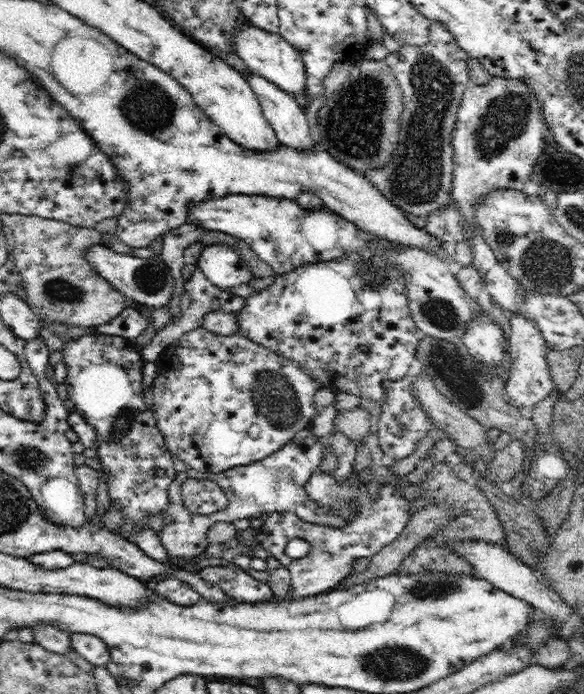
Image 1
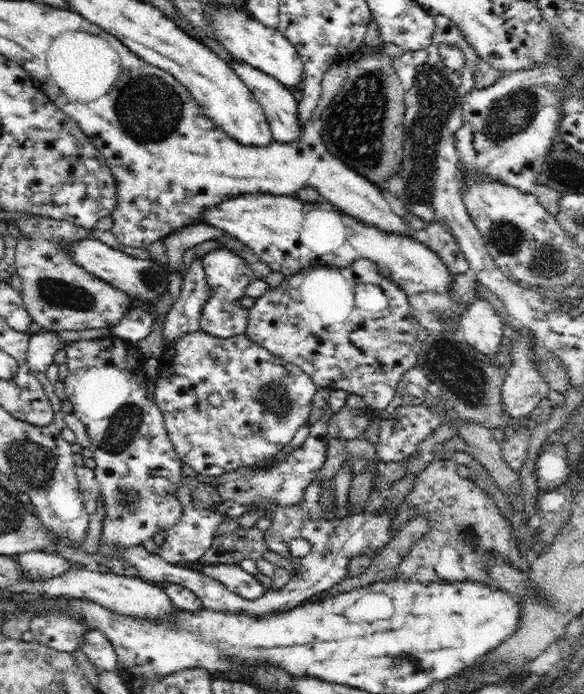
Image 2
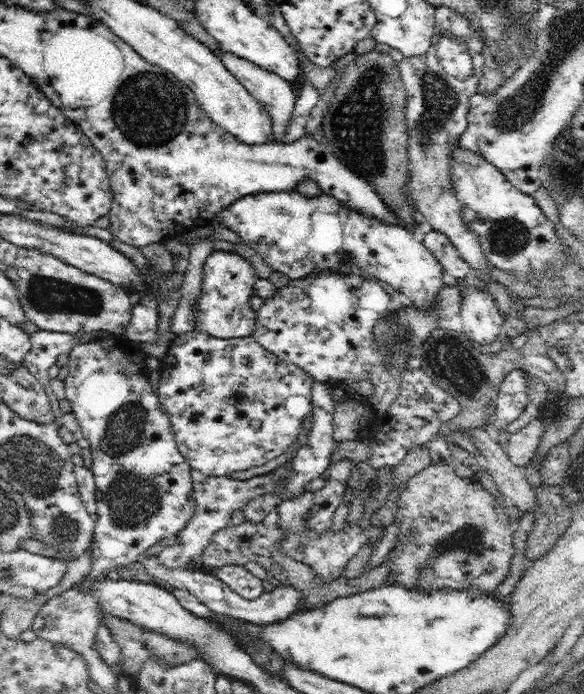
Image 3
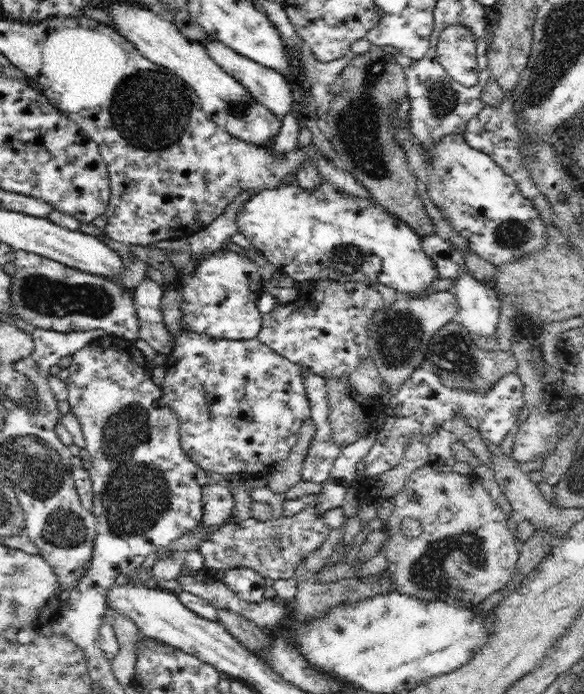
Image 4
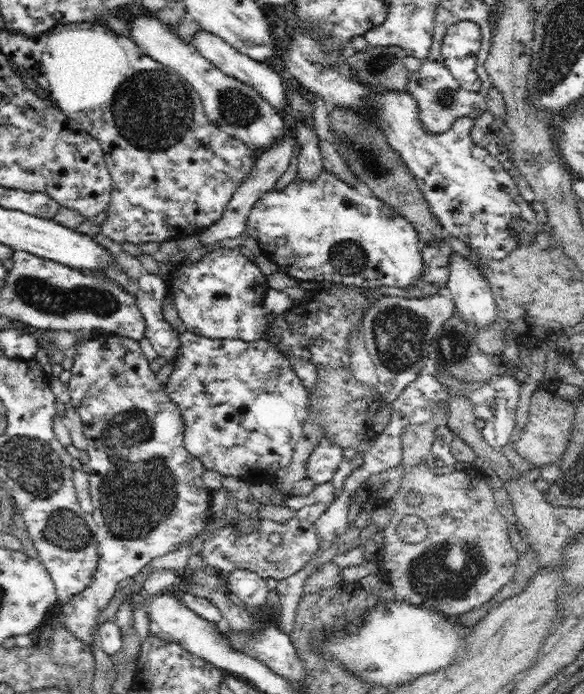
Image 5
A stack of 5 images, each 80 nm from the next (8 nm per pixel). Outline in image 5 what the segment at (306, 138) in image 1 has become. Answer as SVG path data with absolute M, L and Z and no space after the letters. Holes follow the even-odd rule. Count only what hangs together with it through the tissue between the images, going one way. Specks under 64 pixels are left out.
M200 29L192 40L193 45L197 48L197 51L206 60L216 65L224 74L237 78L238 80L250 85L250 87L256 89L256 92L260 93L274 109L278 109L284 113L288 112L289 102L287 89L278 75L278 70L275 66L271 67L266 62L260 62L250 58L248 55L240 53L232 45L224 42L224 39L212 34L211 32Z

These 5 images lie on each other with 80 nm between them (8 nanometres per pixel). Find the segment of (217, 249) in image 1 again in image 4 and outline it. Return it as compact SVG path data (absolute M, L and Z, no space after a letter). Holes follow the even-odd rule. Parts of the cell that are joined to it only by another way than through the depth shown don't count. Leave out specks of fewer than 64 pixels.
M222 247L204 255L197 266L193 267L193 271L183 272L177 280L177 288L181 294L183 326L217 339L256 338L262 328L262 313L256 307L256 300L263 292L262 281L258 265L250 261L244 253L238 254Z

